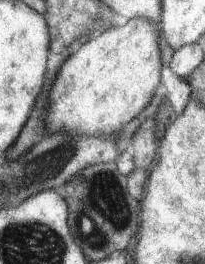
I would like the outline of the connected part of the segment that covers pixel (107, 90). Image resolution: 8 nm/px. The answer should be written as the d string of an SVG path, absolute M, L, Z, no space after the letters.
M134 18L128 20L126 25L112 26L94 35L92 39L82 42L81 46L53 73L48 93L50 107L46 113L47 133L119 137L124 125L130 123L152 101L156 87L160 85L160 69L163 69L163 61L160 57L161 49L158 47L160 39L158 31L160 27L156 23L148 23L144 18Z

